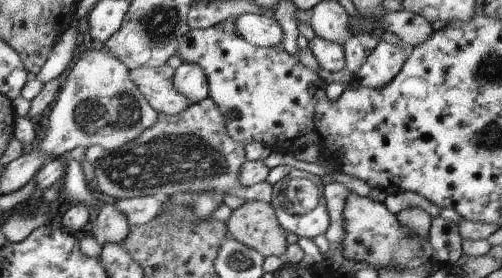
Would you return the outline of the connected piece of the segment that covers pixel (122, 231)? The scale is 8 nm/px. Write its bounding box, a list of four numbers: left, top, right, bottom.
[91,204,130,246]

